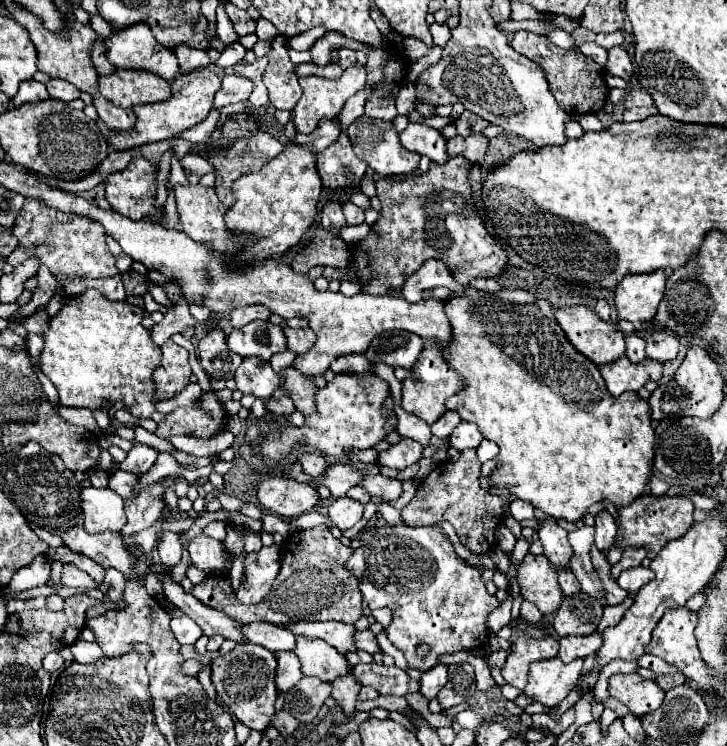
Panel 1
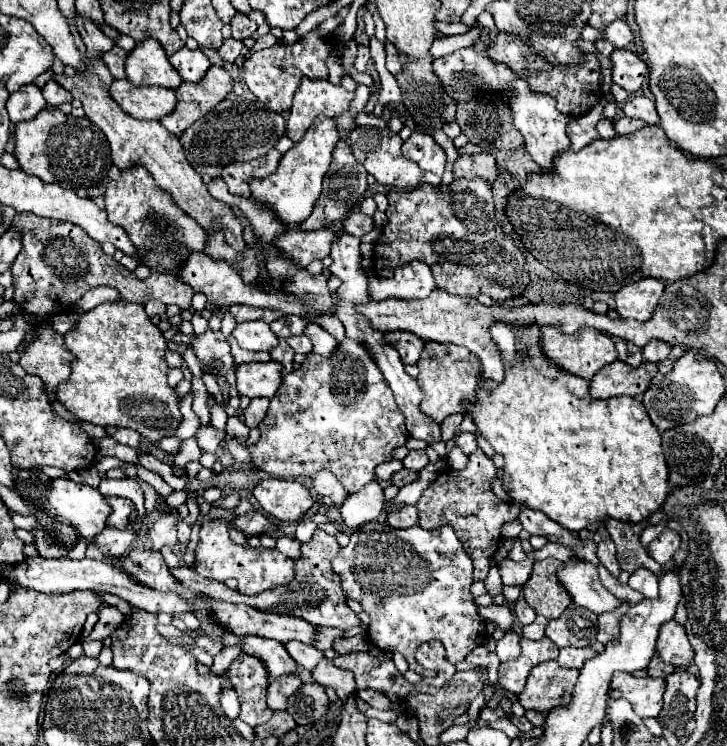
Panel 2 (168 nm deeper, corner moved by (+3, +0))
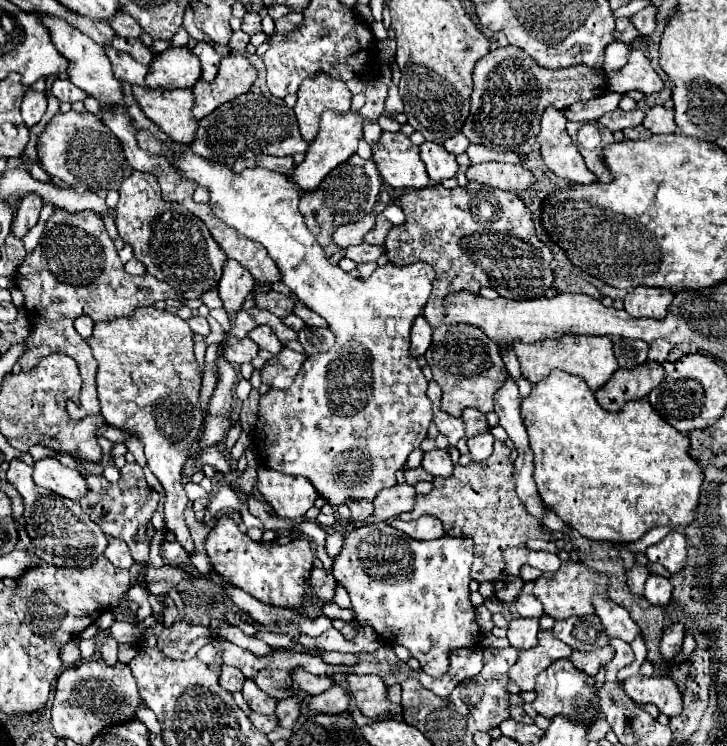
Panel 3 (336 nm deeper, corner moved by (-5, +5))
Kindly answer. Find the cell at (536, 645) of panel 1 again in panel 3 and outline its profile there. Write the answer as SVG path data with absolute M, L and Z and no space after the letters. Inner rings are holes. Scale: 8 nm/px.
M540 630L538 632L538 646L530 650L522 650L518 654L516 664L510 668L508 676L512 682L516 682L522 690L534 690L536 676L548 668L554 660L568 658L572 654L572 648L568 648L562 640L556 640L552 632Z

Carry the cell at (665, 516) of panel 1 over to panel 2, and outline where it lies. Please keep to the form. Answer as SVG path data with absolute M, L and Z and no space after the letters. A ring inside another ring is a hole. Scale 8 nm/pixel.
M664 529L656 539L654 539L647 548L647 553L660 565L666 565L672 561L672 555L678 551L680 547L680 535Z

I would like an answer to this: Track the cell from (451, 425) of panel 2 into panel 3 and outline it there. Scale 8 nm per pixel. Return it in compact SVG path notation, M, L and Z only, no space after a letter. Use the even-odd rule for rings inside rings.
M466 408L462 412L462 420L466 426L466 438L476 436L476 432L486 432L488 424L486 424L486 416L482 412L478 412L476 408Z

